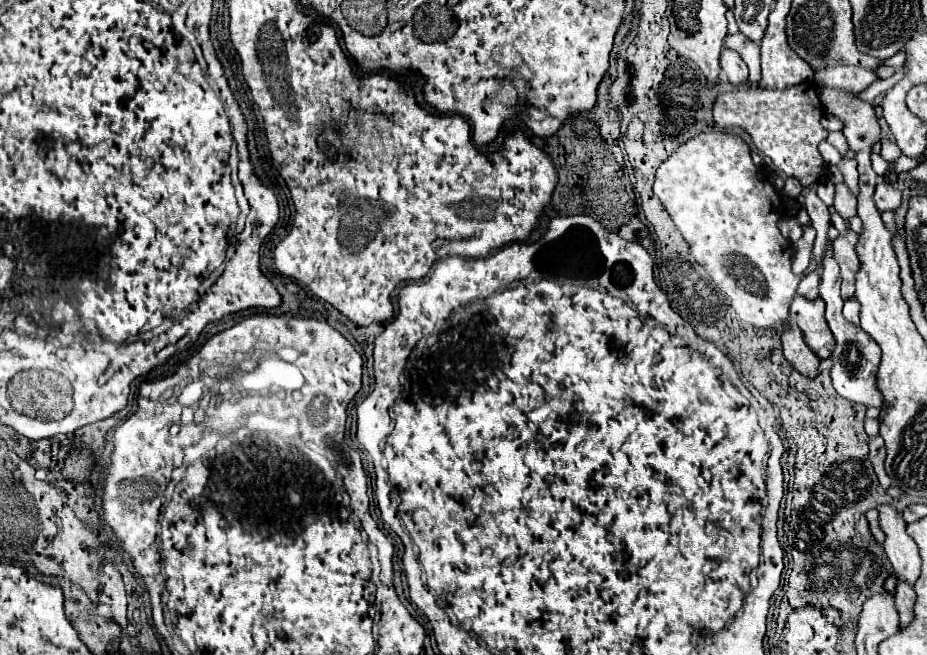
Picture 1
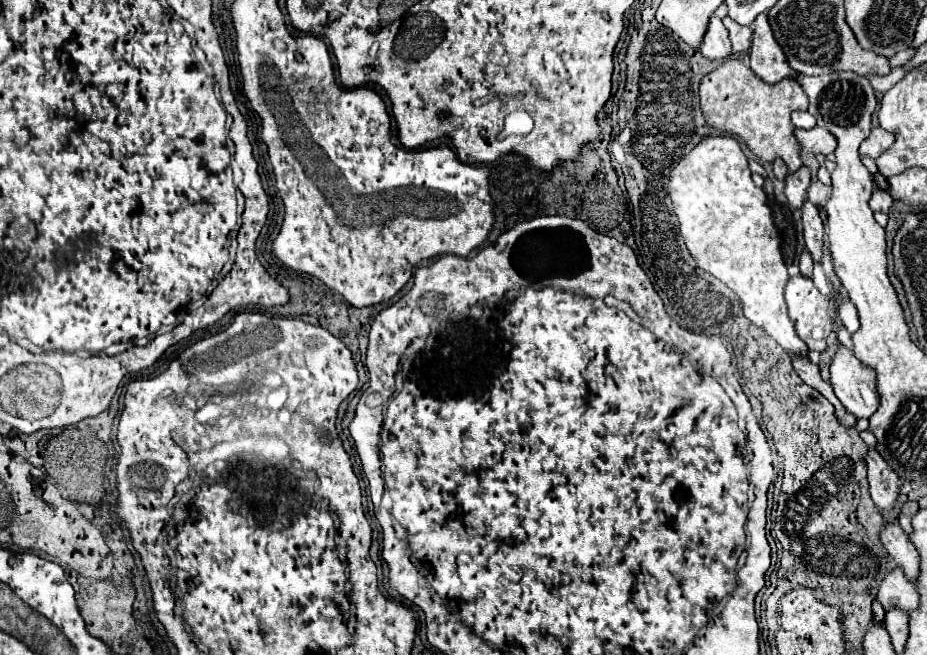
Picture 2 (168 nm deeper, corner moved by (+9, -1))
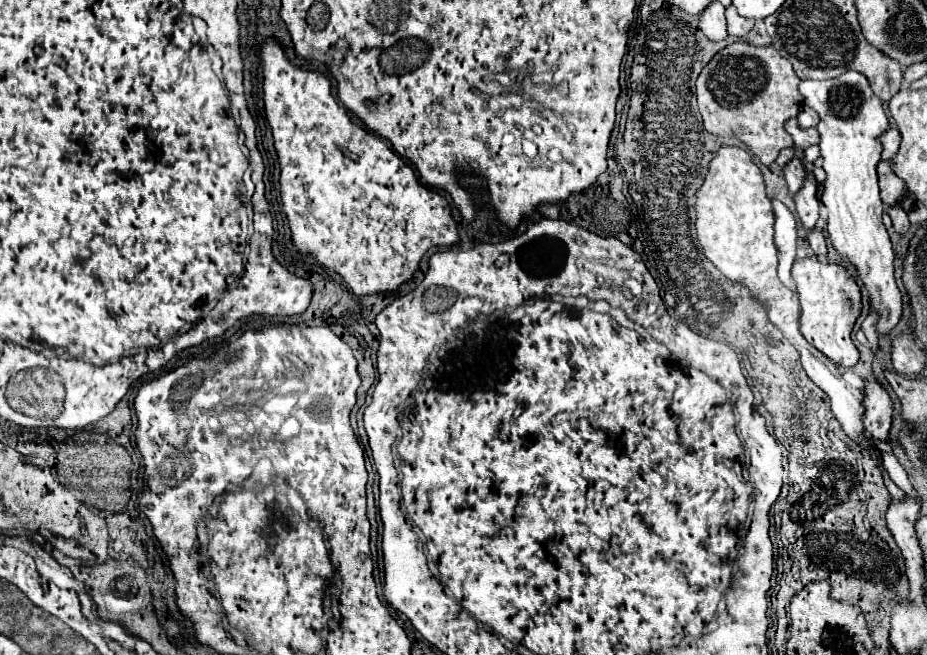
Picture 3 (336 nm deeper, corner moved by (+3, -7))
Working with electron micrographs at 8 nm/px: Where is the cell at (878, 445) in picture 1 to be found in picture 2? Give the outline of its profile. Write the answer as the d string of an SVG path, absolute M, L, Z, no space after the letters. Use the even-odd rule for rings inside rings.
M868 449L866 455L866 465L868 465L868 483L870 483L870 495L876 503L878 509L892 509L898 489L900 489L900 479L884 465L884 459L874 451Z

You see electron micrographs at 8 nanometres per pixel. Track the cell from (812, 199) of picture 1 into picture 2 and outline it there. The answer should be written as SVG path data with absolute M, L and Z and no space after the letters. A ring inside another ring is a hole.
M800 167L796 173L790 173L784 181L784 191L786 199L794 209L802 209L806 199L808 199L808 187L812 181L812 169L810 167Z

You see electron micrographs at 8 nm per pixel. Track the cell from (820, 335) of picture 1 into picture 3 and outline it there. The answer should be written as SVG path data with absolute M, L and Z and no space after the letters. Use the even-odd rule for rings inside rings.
M806 255L794 261L792 277L798 285L800 307L802 307L802 321L800 331L814 345L822 351L830 361L840 367L854 367L860 361L860 353L852 343L852 327L862 309L862 293L854 277L848 269L840 263L830 263L828 259L820 259L816 255Z

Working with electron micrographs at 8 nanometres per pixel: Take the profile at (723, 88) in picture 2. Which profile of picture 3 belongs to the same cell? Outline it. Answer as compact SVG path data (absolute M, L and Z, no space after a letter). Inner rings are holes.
M734 41L716 53L696 79L696 97L704 127L712 135L740 139L762 165L770 165L776 161L780 149L794 145L784 123L802 109L804 99L798 83L800 79L790 61L780 57L772 45L754 47L746 41Z

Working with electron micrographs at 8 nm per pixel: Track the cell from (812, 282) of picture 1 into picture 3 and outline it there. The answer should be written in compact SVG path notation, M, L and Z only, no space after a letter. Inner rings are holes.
M814 227L814 229L808 233L808 241L810 241L810 247L812 247L814 255L826 255L826 237L824 237L822 229Z

